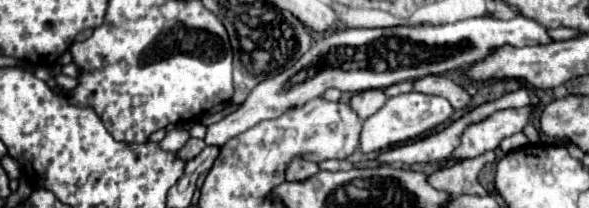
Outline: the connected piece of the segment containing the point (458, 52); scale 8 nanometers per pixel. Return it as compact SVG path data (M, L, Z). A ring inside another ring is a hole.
M516 16L514 20L498 18L468 18L454 24L440 26L396 26L396 28L344 28L336 34L324 36L320 42L312 44L310 50L288 70L260 82L248 96L248 100L234 112L226 114L220 122L206 128L206 146L222 146L230 138L256 126L260 120L282 116L288 108L296 104L306 104L308 100L322 96L328 88L338 88L342 92L362 92L368 88L388 88L404 80L418 80L428 74L442 74L456 68L466 68L472 62L486 58L496 46L534 46L550 44L552 38L548 30L526 18Z

